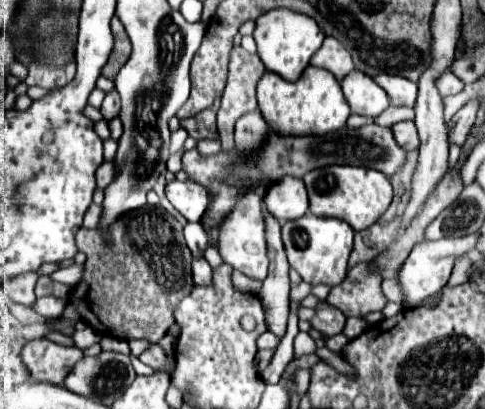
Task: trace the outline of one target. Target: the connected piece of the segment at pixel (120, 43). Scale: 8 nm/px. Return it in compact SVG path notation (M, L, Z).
M113 17L111 29L115 35L115 47L113 47L113 53L107 61L107 65L103 67L103 77L107 77L107 79L115 79L115 75L119 73L119 69L127 63L127 59L131 55L131 41L129 41L123 25L117 25L117 17Z

